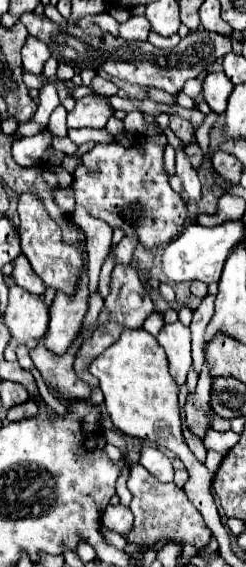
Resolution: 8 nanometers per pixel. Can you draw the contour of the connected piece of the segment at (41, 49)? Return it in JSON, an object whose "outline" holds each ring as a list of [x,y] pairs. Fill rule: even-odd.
{"outline":[[[29,37],[25,47],[23,47],[23,69],[31,75],[41,75],[43,65],[49,57],[51,57],[49,47],[43,41]]]}

